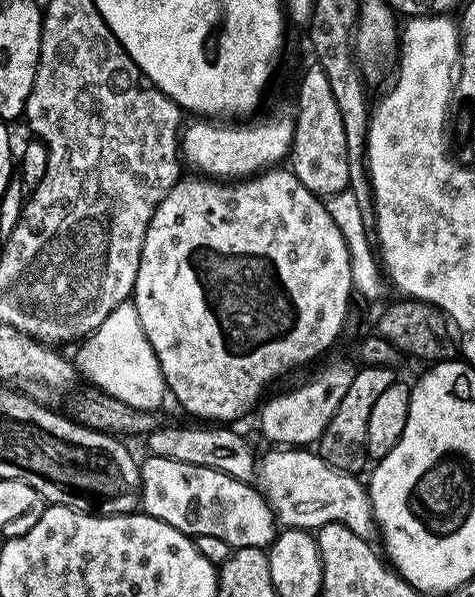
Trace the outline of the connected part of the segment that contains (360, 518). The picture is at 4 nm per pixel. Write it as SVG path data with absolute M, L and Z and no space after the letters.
M272 447L269 450L265 457L259 458L255 480L281 526L318 531L333 521L350 527L358 539L377 540L372 504L365 482L359 481L359 476L326 463L319 452L308 447Z

